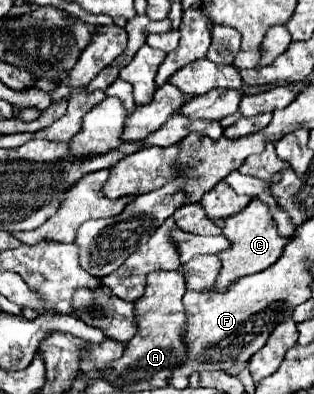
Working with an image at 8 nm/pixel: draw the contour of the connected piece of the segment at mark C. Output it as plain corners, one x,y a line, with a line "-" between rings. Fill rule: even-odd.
252,199
250,205
244,211
240,211
238,215
232,215
228,219
218,219
216,223
218,223
218,227
222,227
222,233
232,243
230,251
222,251
222,255
218,255
222,259
222,271
218,275
216,289
228,287
230,283
234,283
234,279
264,271
266,267
270,267
272,263
276,263
280,259
284,247
292,241
292,237
284,237
278,233
270,207
260,199

